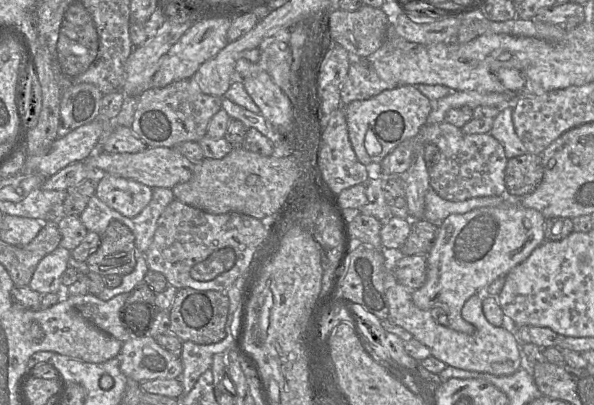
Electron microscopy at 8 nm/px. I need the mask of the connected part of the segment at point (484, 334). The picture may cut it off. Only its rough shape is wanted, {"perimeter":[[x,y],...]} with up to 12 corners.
{"perimeter":[[386,258],[388,320],[461,370],[508,376],[525,366],[515,335],[486,319],[483,293],[463,305],[471,335],[437,323]]}

